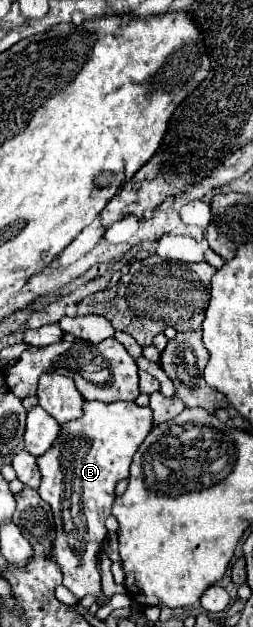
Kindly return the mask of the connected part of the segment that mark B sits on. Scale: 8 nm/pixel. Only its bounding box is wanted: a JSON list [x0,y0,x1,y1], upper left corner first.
[36,401,154,607]

